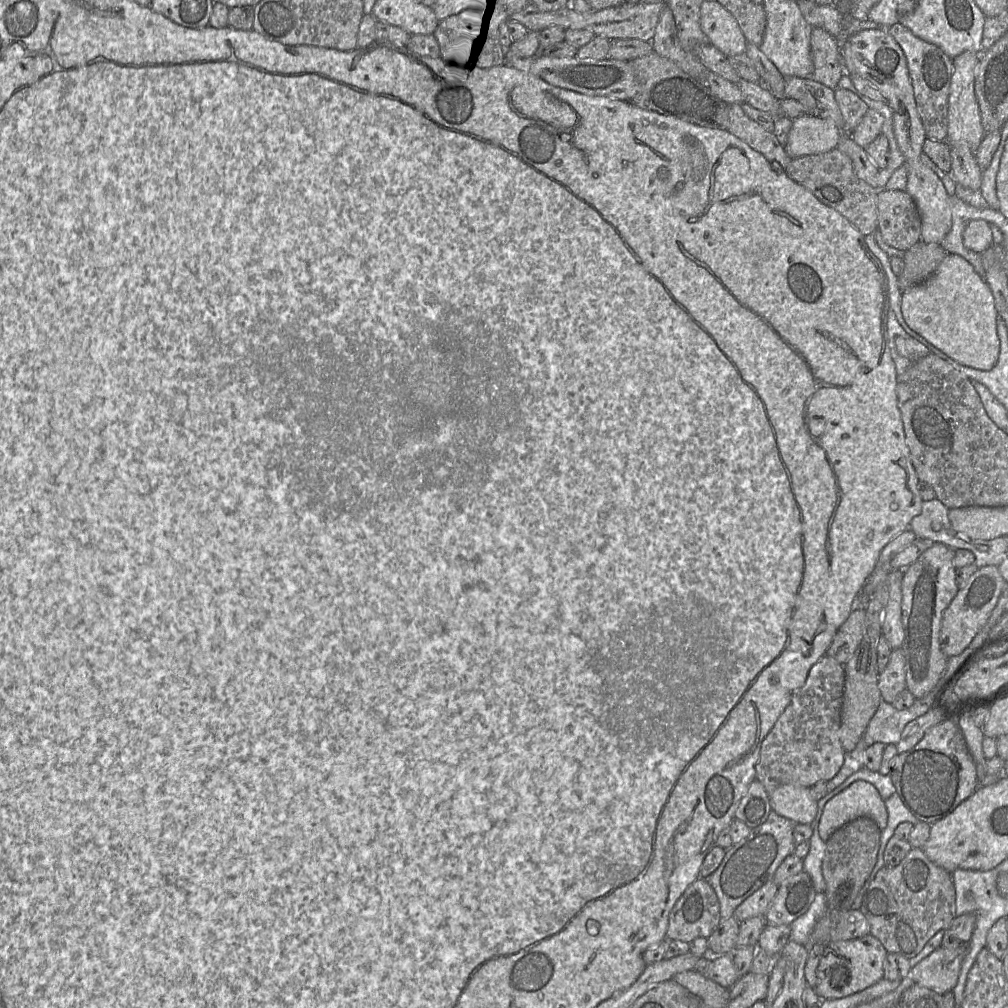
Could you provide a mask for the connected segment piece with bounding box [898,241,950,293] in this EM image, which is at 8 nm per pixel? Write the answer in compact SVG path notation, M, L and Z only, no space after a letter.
M919 241L905 251L904 270L898 276L901 292L924 282L937 269L948 253L941 244Z

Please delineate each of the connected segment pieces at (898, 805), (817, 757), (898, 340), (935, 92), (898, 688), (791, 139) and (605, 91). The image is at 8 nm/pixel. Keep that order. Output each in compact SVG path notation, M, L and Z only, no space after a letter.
M894 793L892 796L885 800L885 806L888 812L888 822L885 829L881 831L877 862L869 878L866 880L863 888L856 897L852 905L852 909L858 910L861 907L862 900L867 888L875 878L877 872L885 866L884 850L889 839L894 835L896 827L902 822L910 822L913 826L920 822L920 820L913 816L912 813L905 807L897 793Z
M825 655L811 667L804 685L793 694L790 703L762 741L756 764L756 779L764 786L768 795L785 784L812 787L819 781L827 782L841 769L845 756L839 738L844 680L844 666Z
M891 309L888 312L887 331L897 375L903 374L913 363L931 352L927 346L905 332Z
M901 22L887 28L888 33L902 48L914 89L917 110L925 128L926 136L946 141L948 135L948 100L953 75L953 59L939 47L915 36Z
M901 648L892 649L887 666L879 673L878 687L881 698L889 704L906 689L905 658Z
M804 115L792 121L784 145L791 159L825 153L837 148L842 133L832 120Z
M509 49L505 65L537 76L553 86L587 96L601 96L630 102L636 94L633 70L629 61L581 59L577 56L550 57L545 55L523 58Z

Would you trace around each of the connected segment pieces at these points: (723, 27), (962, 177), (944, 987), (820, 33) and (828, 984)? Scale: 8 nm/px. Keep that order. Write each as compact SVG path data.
M703 1L700 27L707 41L726 57L745 53L747 41L734 16L716 1Z
M965 142L951 144L951 175L956 183L971 190L979 191L982 183L983 171L979 167L975 152Z
M967 943L956 949L938 947L919 962L908 976L914 983L938 993L952 991L957 984L961 964L967 953Z
M812 28L811 56L814 65L812 79L835 90L845 74L838 40L822 28Z
M868 934L851 940L830 941L826 944L817 969L814 988L821 999L838 999L861 992L884 978L887 951L881 941Z

